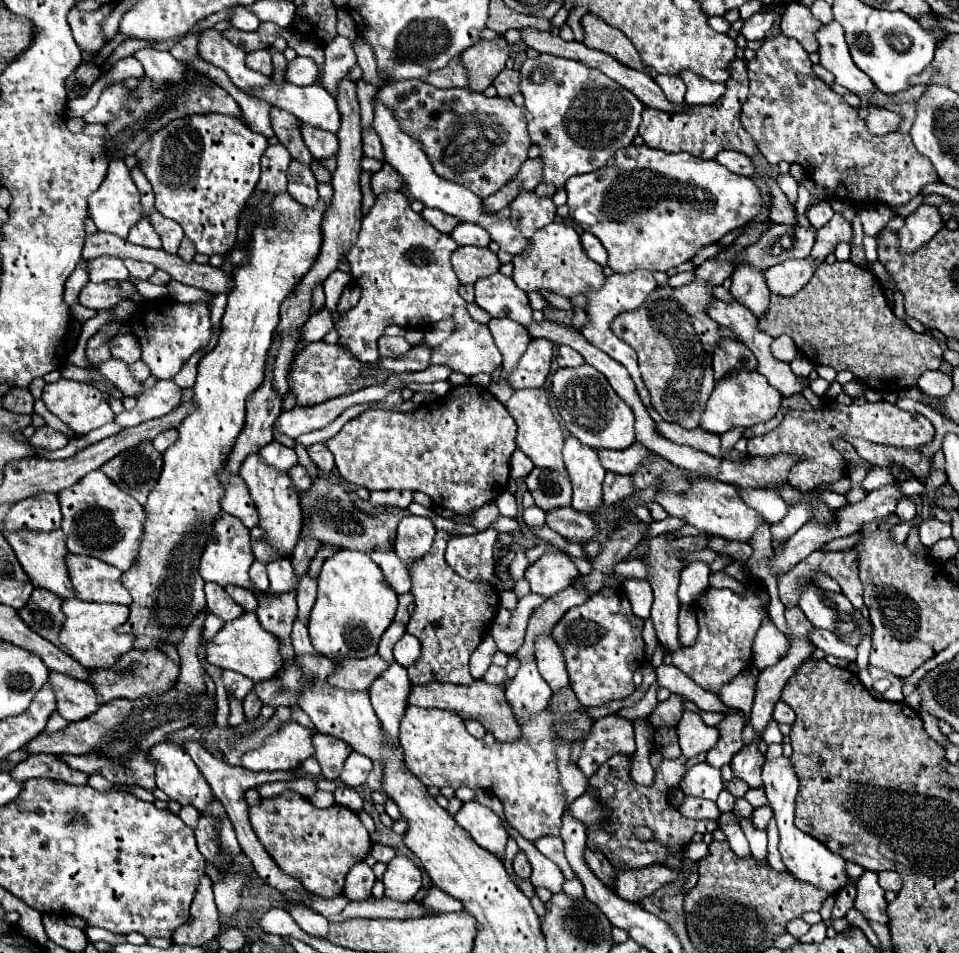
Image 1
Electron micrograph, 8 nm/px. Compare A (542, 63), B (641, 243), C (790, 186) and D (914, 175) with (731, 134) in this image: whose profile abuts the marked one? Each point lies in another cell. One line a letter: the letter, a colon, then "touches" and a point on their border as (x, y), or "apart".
A: touches (641, 119)
B: touches (678, 151)
C: apart
D: touches (746, 130)

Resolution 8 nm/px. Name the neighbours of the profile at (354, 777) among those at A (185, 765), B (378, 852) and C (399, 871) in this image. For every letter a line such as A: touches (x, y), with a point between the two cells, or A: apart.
A: apart
B: apart
C: apart

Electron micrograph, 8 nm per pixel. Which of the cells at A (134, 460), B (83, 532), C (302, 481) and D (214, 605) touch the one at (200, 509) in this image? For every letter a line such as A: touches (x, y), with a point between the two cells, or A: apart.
A: touches (157, 480)
B: touches (139, 540)
C: apart
D: touches (205, 597)

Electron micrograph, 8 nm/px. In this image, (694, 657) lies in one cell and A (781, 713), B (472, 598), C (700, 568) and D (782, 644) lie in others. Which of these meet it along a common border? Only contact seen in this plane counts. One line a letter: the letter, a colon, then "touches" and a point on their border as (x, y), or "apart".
A: apart
B: apart
C: touches (700, 594)
D: touches (753, 641)

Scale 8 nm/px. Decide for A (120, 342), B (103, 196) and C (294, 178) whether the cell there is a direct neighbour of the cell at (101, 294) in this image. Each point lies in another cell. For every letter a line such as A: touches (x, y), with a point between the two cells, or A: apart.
A: apart
B: apart
C: apart

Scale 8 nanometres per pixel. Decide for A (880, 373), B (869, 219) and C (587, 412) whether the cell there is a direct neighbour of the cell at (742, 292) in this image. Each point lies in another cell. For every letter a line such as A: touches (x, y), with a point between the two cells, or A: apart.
A: touches (767, 308)
B: apart
C: apart

